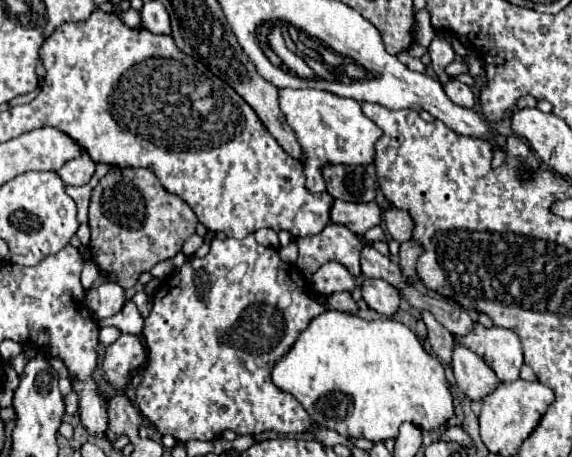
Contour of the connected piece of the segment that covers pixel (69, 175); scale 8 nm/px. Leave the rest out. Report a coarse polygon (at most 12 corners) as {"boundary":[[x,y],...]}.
{"boundary":[[90,155],[62,165],[66,185],[86,185],[96,171]]}

